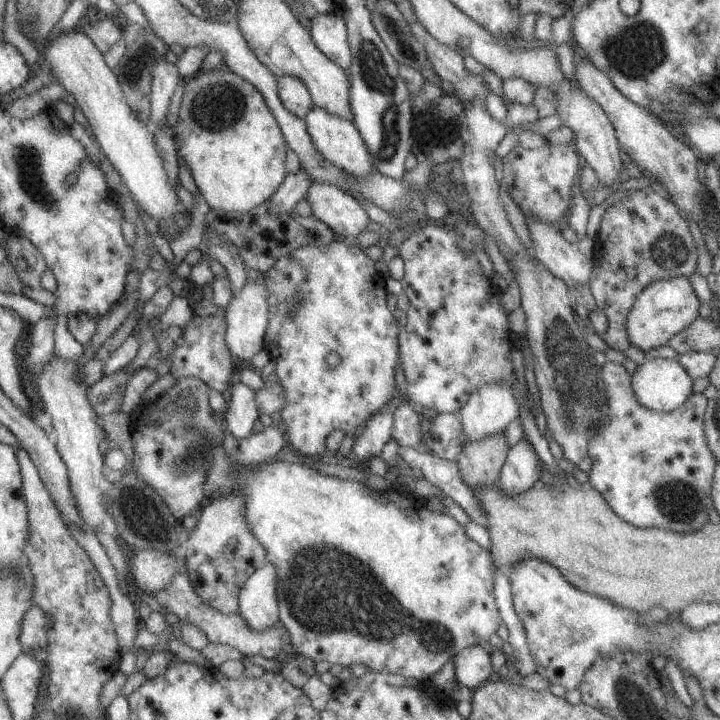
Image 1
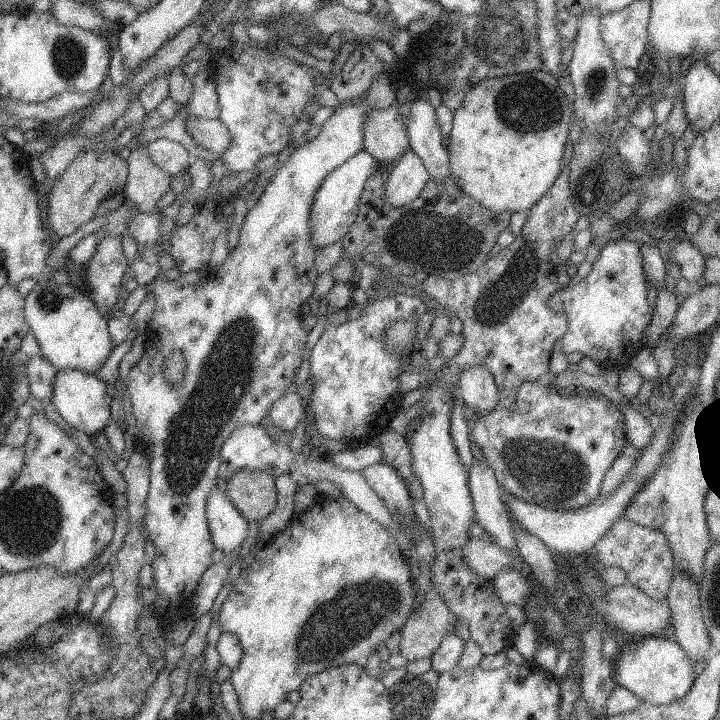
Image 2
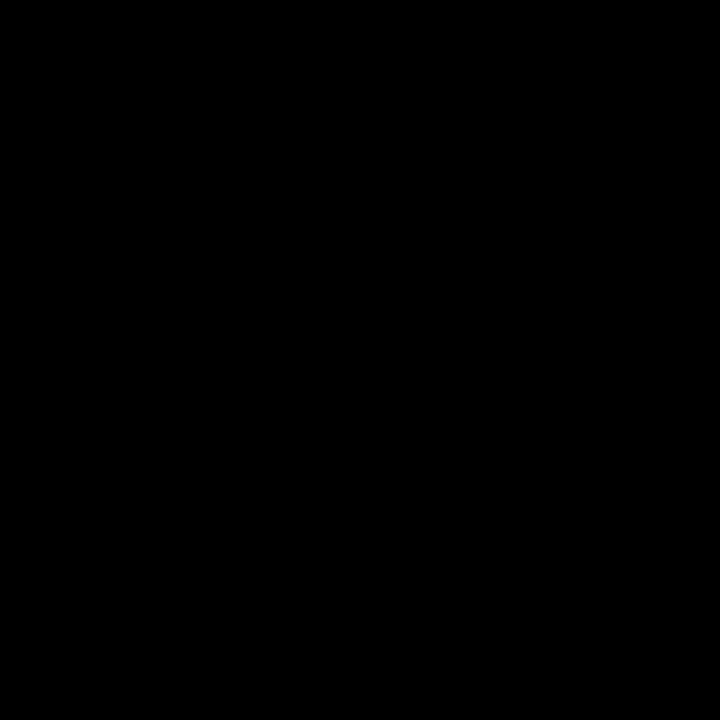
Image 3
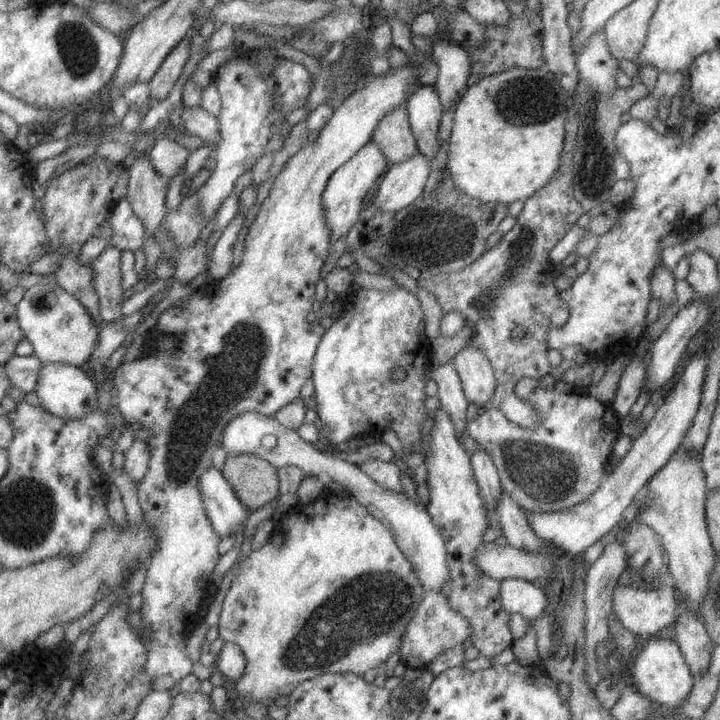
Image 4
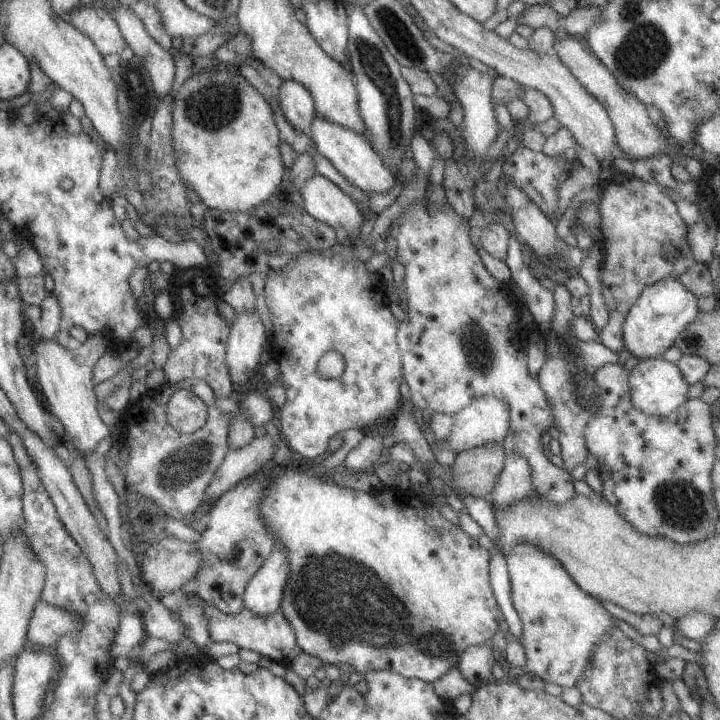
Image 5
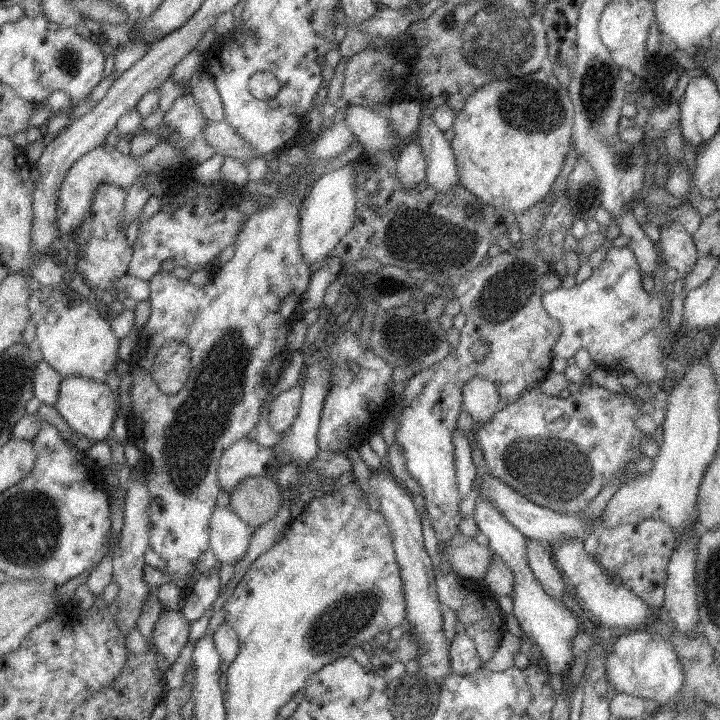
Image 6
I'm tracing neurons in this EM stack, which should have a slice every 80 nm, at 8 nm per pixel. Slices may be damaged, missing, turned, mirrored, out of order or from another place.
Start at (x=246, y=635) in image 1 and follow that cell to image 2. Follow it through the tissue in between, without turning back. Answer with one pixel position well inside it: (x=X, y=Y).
(x=420, y=636)

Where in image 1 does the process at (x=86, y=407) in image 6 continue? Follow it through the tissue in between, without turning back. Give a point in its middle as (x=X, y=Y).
(x=659, y=385)

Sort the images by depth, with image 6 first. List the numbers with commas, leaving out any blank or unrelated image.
6, 2, 4, 5, 1

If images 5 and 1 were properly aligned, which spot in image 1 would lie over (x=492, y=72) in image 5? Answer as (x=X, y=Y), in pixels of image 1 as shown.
(x=492, y=72)

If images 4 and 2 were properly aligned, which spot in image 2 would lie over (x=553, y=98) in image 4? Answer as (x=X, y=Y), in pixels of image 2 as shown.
(x=548, y=101)

